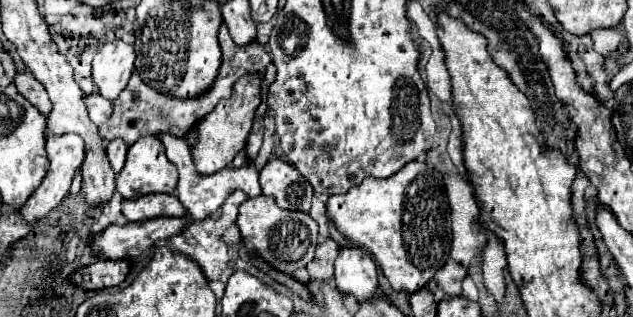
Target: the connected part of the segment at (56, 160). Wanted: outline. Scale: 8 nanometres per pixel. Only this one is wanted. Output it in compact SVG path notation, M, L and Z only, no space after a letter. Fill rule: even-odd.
M76 133L48 135L48 139L46 139L46 151L48 151L48 159L50 159L50 169L48 169L42 185L32 193L32 197L20 209L20 215L28 223L34 223L34 221L46 217L68 195L70 185L72 185L72 179L74 179L76 171L82 167L82 161L84 161L84 141Z

